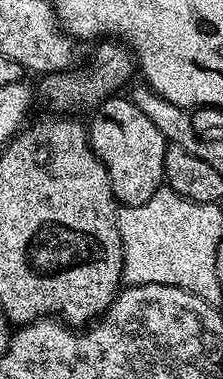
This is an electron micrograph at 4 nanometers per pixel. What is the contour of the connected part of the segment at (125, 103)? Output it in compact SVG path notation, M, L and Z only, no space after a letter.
M112 94L98 105L97 111L94 113L96 116L92 118L91 124L89 120L89 139L95 155L107 168L116 201L120 205L126 206L149 202L149 198L153 198L153 194L159 191L164 183L163 163L168 141L163 139L161 130L157 130L157 126L153 126L153 122L149 122L149 118L145 118L145 114L141 114L141 110L137 110L137 106L130 98L126 95L119 95Z

